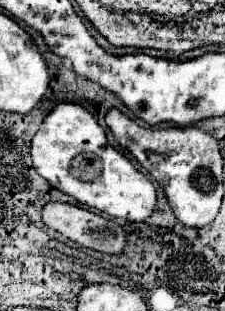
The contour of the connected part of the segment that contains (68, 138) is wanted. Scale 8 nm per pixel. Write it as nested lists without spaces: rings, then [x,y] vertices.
[[[59,103],[43,119],[31,139],[31,159],[35,171],[47,179],[51,187],[71,195],[81,205],[127,221],[145,221],[155,209],[157,193],[153,183],[107,143],[103,127],[81,105]]]

